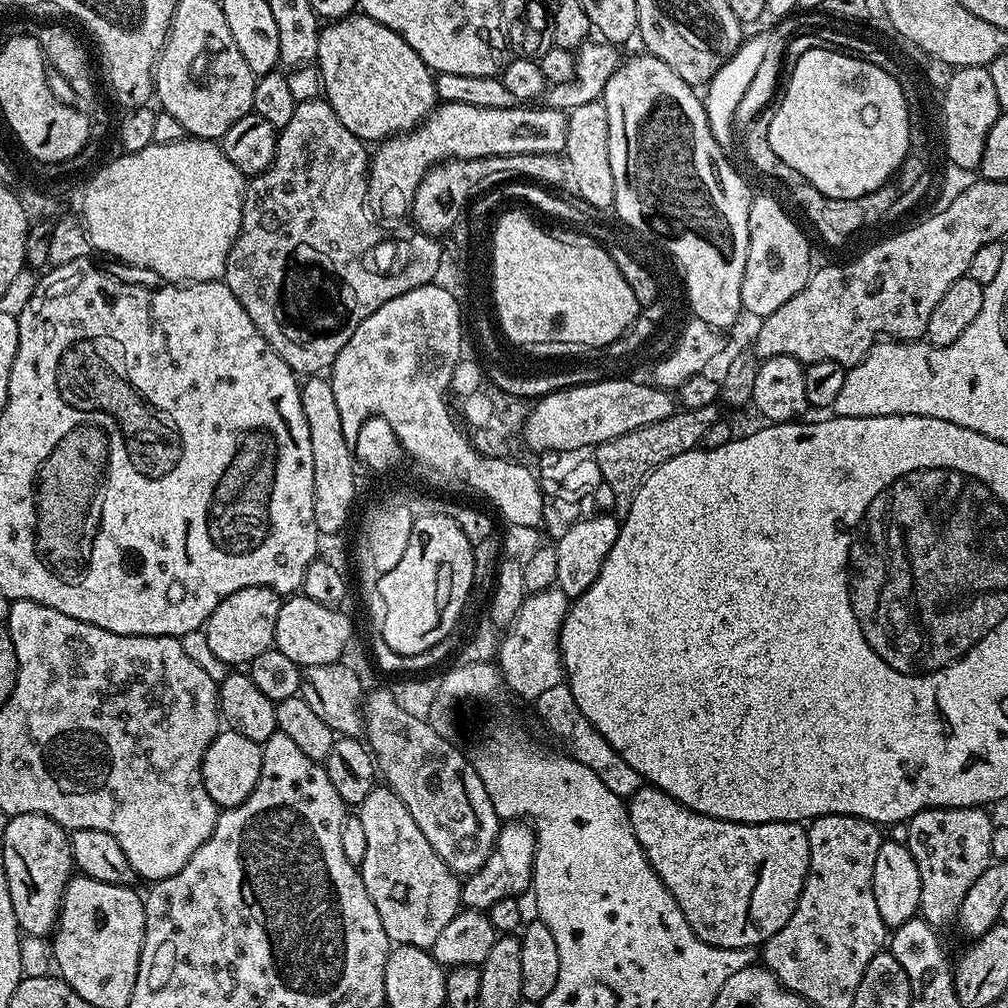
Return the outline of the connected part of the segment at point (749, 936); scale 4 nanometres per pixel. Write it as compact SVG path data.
M643 786L627 801L632 833L638 838L650 866L670 890L686 922L702 942L719 948L755 949L778 934L802 894L810 866L810 846L805 825L800 822L778 824L739 824L698 814L679 804L660 788Z

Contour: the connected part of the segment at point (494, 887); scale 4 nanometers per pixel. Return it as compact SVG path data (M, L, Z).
M508 822L496 835L496 847L484 865L463 881L460 889L461 901L469 908L487 910L494 902L507 896L519 897L532 886L532 863L536 857L536 834L527 823Z

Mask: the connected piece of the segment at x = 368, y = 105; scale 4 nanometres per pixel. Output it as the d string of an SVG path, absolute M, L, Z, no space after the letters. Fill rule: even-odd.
M363 14L343 16L341 20L325 23L318 38L315 63L320 69L320 82L328 105L338 114L338 122L360 140L379 142L402 132L411 132L437 107L436 81L431 68L414 54L410 45L394 30Z

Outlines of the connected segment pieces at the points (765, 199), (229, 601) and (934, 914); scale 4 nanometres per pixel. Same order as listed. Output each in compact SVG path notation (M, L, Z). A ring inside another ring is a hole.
M753 195L750 206L750 246L746 254L746 274L742 278L742 298L740 307L755 318L763 318L774 314L782 302L790 302L794 294L798 294L808 285L808 278L814 271L812 252L808 249L808 240L804 232L788 217L788 212L772 196Z
M246 586L242 590L234 590L234 594L218 602L203 627L206 640L216 658L229 666L248 666L254 658L258 658L258 654L273 647L276 642L274 626L278 626L278 610L281 603L281 593L266 586Z
M925 808L924 811L907 821L909 826L908 849L914 854L914 862L918 862L918 874L922 882L922 894L920 895L919 915L932 925L933 928L943 929L943 924L948 924L957 919L962 898L966 898L966 890L978 882L978 874L982 874L992 865L992 851L990 850L990 838L994 821L988 817L989 809L979 808Z

